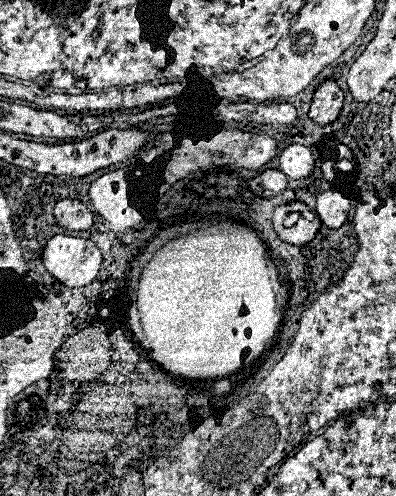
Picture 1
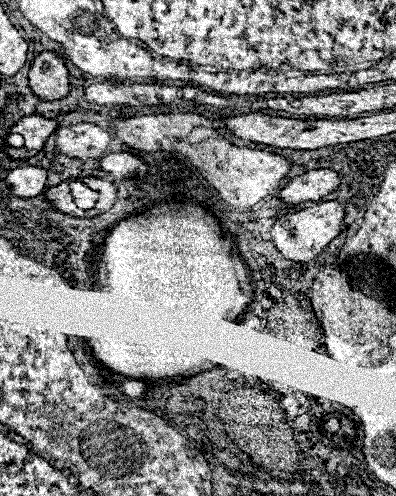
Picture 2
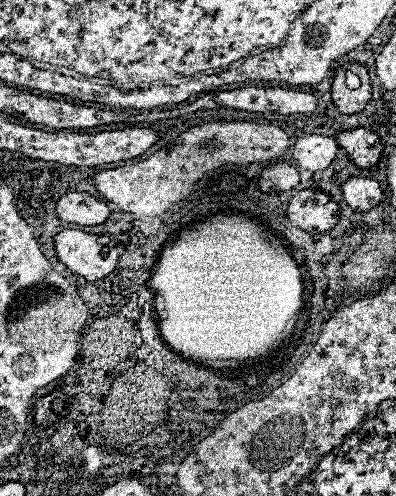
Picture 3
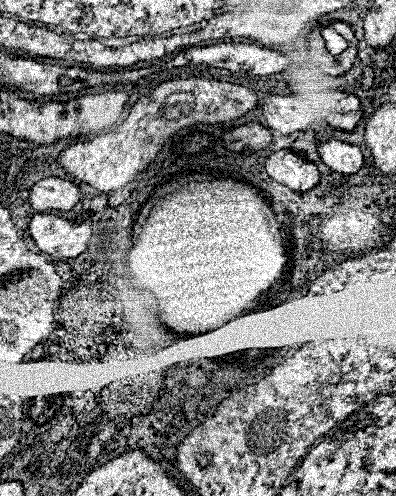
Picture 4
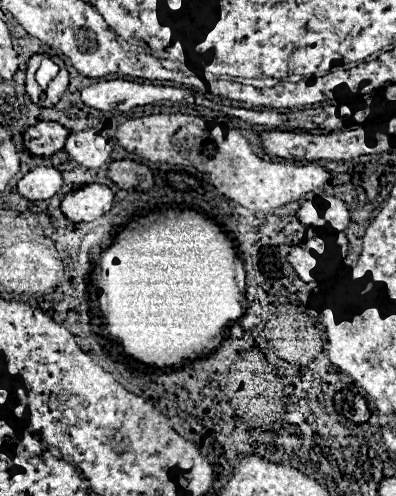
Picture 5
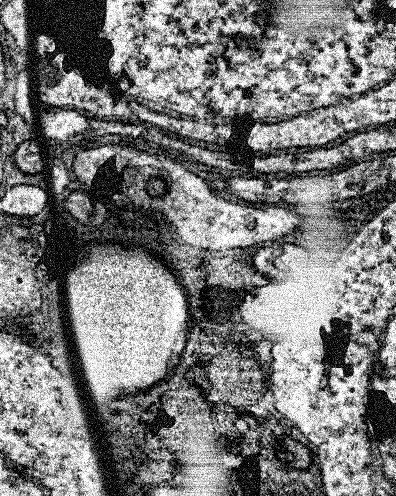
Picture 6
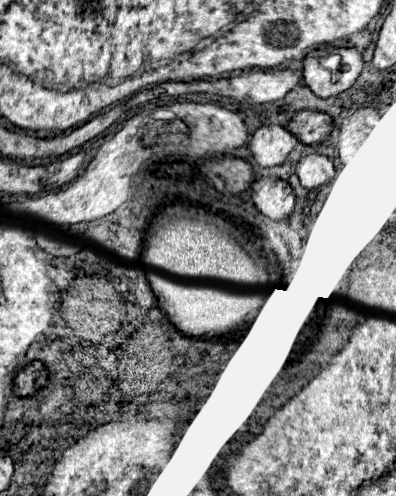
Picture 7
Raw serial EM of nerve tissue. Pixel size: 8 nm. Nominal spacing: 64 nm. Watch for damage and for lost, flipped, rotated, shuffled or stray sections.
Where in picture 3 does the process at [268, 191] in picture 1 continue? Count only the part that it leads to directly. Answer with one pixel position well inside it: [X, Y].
[282, 178]

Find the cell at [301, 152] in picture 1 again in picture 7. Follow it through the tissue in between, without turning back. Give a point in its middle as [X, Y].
[271, 145]

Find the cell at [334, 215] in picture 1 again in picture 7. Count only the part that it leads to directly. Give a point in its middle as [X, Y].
[313, 171]

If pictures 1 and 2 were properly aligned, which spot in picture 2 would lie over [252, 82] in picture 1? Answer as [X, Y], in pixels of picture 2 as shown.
[138, 67]

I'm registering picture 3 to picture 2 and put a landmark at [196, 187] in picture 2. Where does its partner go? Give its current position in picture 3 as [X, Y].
[205, 202]

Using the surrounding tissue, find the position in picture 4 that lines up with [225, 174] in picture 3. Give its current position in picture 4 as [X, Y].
[198, 134]

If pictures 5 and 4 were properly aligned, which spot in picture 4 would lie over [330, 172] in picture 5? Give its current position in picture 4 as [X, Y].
[46, 154]

